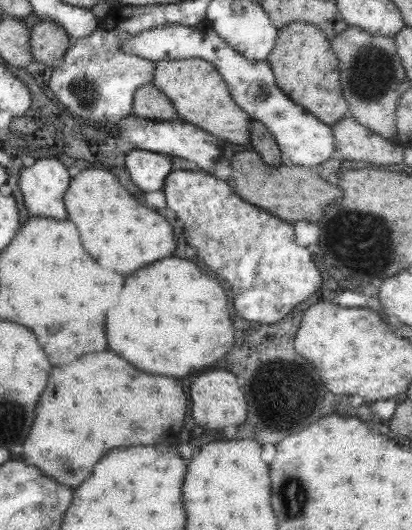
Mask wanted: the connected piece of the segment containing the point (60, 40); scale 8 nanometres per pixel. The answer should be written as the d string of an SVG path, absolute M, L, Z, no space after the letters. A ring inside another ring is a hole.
M40 20L29 29L29 44L34 61L54 68L61 63L68 47L68 34L52 20Z

